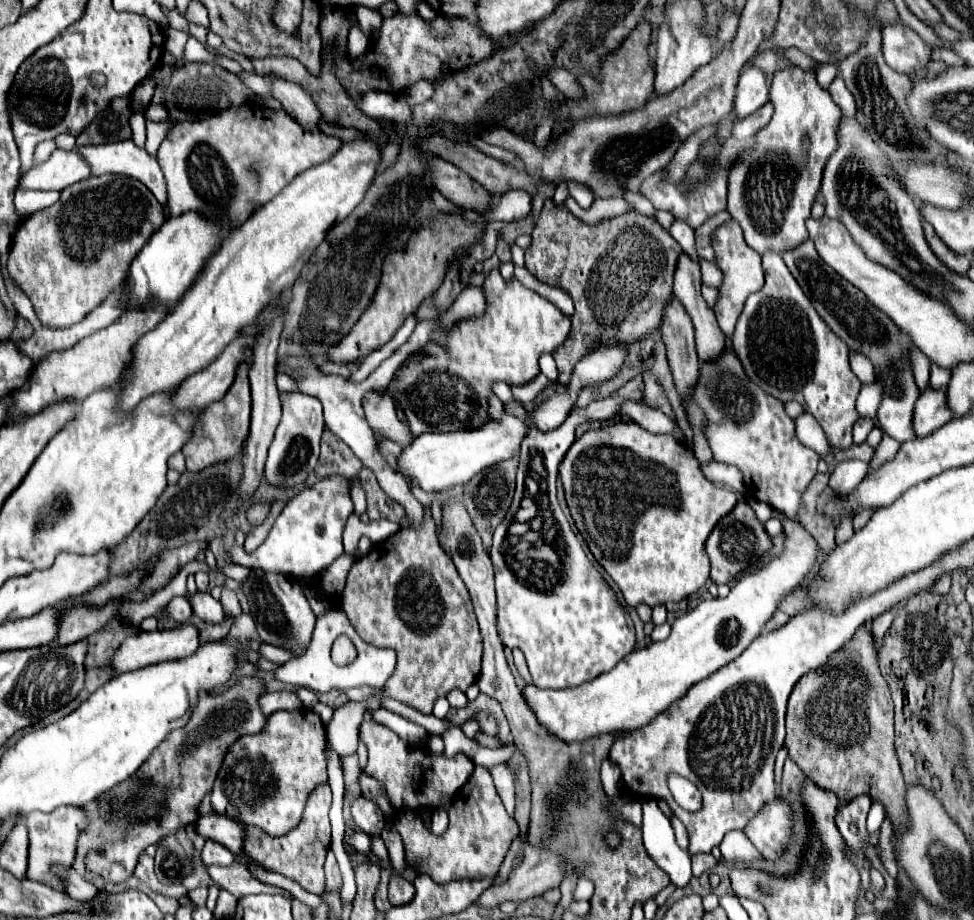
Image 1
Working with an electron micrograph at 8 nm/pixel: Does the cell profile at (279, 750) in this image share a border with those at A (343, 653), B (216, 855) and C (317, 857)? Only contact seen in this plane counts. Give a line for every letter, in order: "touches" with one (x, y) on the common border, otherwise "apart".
A: apart
B: apart
C: touches (289, 829)

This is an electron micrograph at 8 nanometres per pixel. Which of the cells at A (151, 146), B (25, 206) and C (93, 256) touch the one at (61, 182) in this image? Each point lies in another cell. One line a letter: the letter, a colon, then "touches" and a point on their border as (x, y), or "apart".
A: apart
B: touches (38, 189)
C: touches (76, 182)

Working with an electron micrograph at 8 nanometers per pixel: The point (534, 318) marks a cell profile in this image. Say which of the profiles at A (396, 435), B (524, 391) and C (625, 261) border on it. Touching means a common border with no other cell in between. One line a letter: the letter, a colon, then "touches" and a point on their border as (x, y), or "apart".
A: touches (386, 395)
B: touches (525, 381)
C: touches (566, 336)

